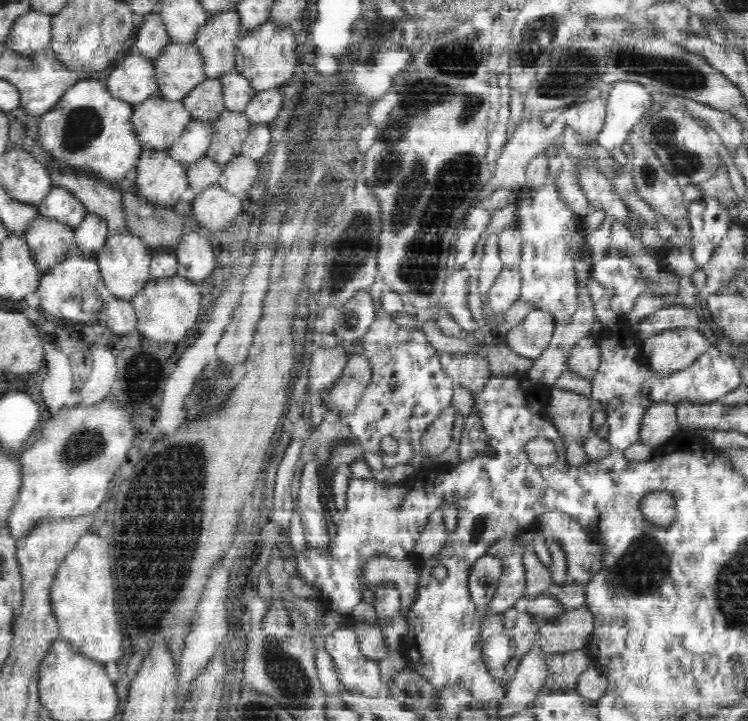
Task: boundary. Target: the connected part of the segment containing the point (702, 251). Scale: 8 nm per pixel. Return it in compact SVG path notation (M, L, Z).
M709 194L687 206L687 219L691 225L691 256L698 269L702 269L726 236L731 219L726 206Z

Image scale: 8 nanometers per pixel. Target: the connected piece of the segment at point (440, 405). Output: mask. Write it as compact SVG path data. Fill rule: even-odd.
M382 318L374 326L370 326L370 330L364 334L364 348L368 354L366 360L369 361L373 376L368 388L365 388L360 402L347 419L349 428L363 446L363 450L380 454L386 468L395 468L398 464L409 467L417 464L422 455L422 445L420 444L422 434L446 408L451 406L451 400L455 395L455 384L444 373L438 352L429 343L426 344L424 332L416 330L416 328L412 328L414 330L412 332L412 330L406 330L410 326L404 326L404 328L400 328L400 326L400 324L392 322L390 318ZM386 435L394 437L399 444L395 455L384 453L380 449L380 440Z

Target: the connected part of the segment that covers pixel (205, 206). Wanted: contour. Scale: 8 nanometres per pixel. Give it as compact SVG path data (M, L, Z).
M216 184L196 195L191 211L202 231L210 228L224 232L233 225L234 219L244 217L245 205L244 196L233 195Z

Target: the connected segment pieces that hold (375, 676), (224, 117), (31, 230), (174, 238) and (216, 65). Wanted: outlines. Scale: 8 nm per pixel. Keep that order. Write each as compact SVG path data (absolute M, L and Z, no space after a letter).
M342 626L325 638L324 649L332 657L343 690L378 696L384 689L378 661L360 652L354 629Z
M224 111L212 122L213 137L206 157L222 166L241 155L241 144L248 136L251 122L245 113Z
M42 215L30 224L22 236L31 248L40 276L63 262L74 240L73 227Z
M123 192L123 212L127 230L140 237L151 251L173 251L188 231L198 231L194 220L190 226L186 218L172 208L154 204L138 194Z
M236 10L212 15L198 29L194 44L208 79L219 79L235 70L236 41L243 31Z

